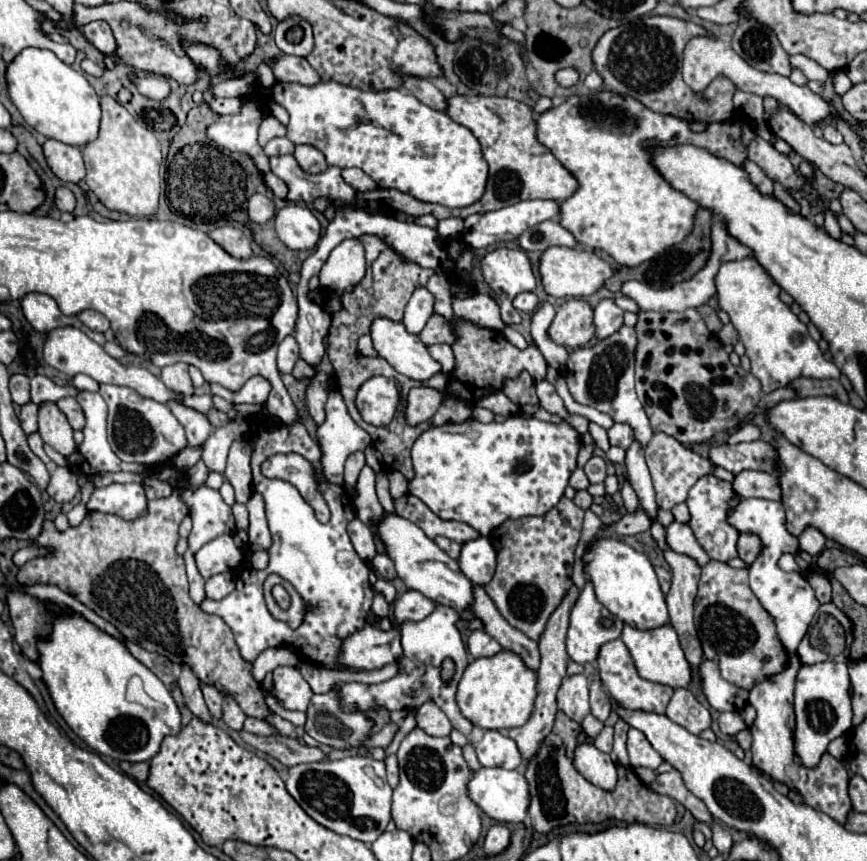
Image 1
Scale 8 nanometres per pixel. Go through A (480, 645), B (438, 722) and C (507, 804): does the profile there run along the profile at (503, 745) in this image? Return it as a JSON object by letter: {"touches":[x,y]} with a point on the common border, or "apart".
{"A":"apart","B":"apart","C":{"touches":[502,767]}}

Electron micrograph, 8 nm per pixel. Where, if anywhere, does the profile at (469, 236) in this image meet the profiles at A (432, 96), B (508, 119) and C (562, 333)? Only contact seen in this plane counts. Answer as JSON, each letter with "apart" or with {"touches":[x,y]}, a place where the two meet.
{"A":"apart","B":{"touches":[511,204]},"C":"apart"}

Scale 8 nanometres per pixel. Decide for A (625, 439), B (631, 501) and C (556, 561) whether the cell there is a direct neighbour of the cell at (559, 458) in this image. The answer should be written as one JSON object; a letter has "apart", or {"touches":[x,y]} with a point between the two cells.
{"A":"apart","B":"apart","C":{"touches":[526,516]}}

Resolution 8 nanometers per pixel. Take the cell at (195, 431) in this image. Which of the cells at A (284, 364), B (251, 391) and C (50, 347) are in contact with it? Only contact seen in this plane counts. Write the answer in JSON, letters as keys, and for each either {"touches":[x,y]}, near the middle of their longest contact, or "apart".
{"A":"apart","B":"apart","C":{"touches":[187,406]}}

